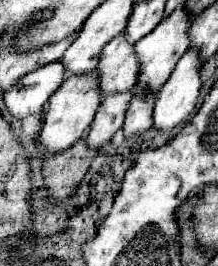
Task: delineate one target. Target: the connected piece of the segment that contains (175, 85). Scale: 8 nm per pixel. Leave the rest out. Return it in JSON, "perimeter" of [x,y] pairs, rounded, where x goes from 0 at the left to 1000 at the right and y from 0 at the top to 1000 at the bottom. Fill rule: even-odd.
{"perimeter":[[[890,188],[853,195],[807,256],[789,263],[761,316],[716,353],[706,421],[697,421],[697,489],[789,496],[817,466],[862,444],[899,398],[917,346],[917,226]]]}

